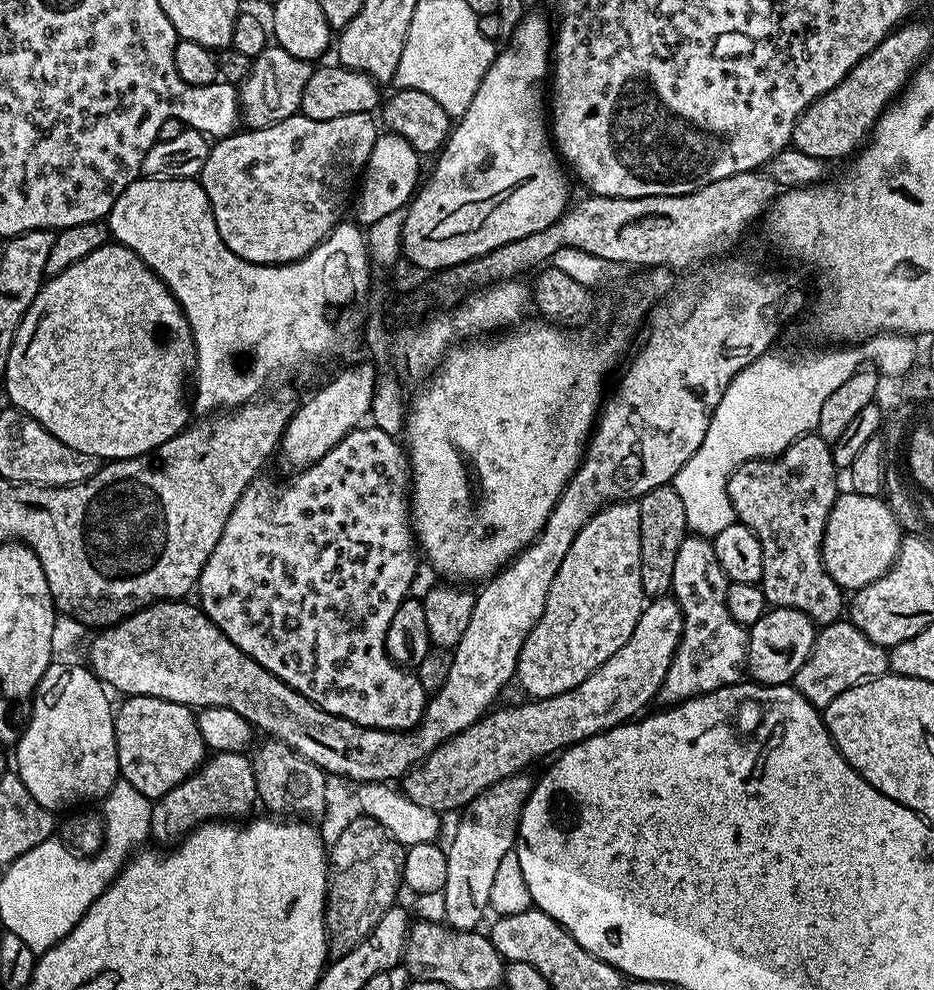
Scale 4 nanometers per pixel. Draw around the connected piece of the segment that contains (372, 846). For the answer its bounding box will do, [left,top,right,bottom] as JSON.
[326,814,405,957]

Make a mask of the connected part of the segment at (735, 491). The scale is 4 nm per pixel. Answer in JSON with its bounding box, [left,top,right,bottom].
[727,434,846,626]

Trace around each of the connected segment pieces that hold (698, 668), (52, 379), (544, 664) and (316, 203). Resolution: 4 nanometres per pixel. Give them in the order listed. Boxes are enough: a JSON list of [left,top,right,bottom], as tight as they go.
[[658,535,749,705],[2,242,193,462],[515,502,645,700],[198,112,378,264]]

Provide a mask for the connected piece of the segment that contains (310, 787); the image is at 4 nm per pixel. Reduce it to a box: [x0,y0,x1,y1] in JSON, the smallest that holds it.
[250,738,330,818]

